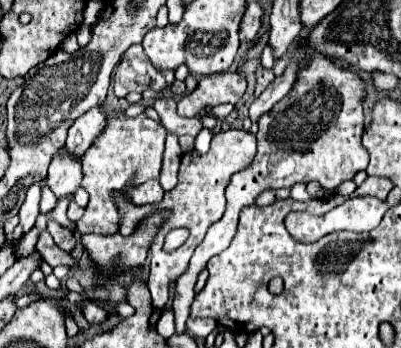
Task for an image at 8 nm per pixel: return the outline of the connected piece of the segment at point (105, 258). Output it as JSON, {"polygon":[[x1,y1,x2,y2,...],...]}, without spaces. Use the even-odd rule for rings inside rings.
{"polygon":[[157,212,141,222,141,226,131,236,117,234,83,234,81,242,87,248,91,260,105,274,123,272,129,268,143,266,151,240,165,220,165,212]]}

